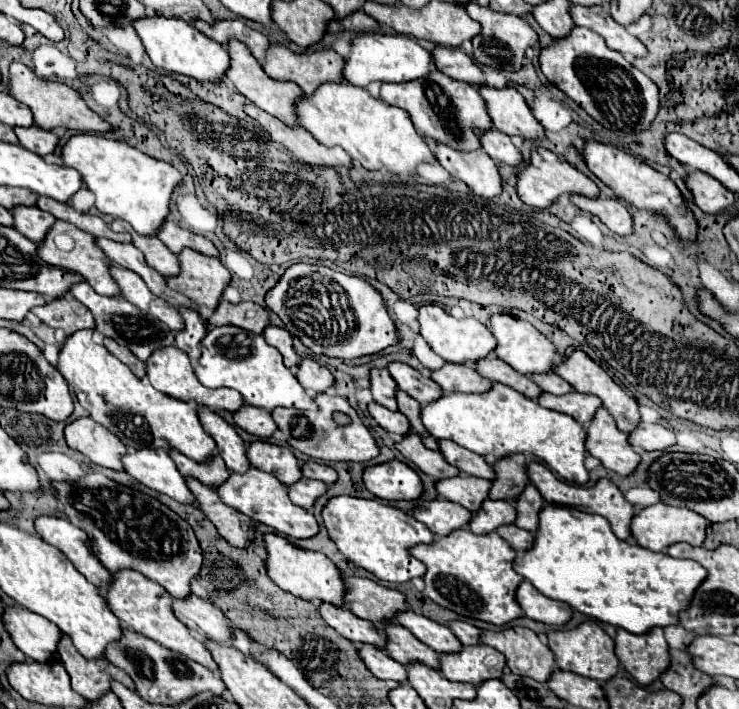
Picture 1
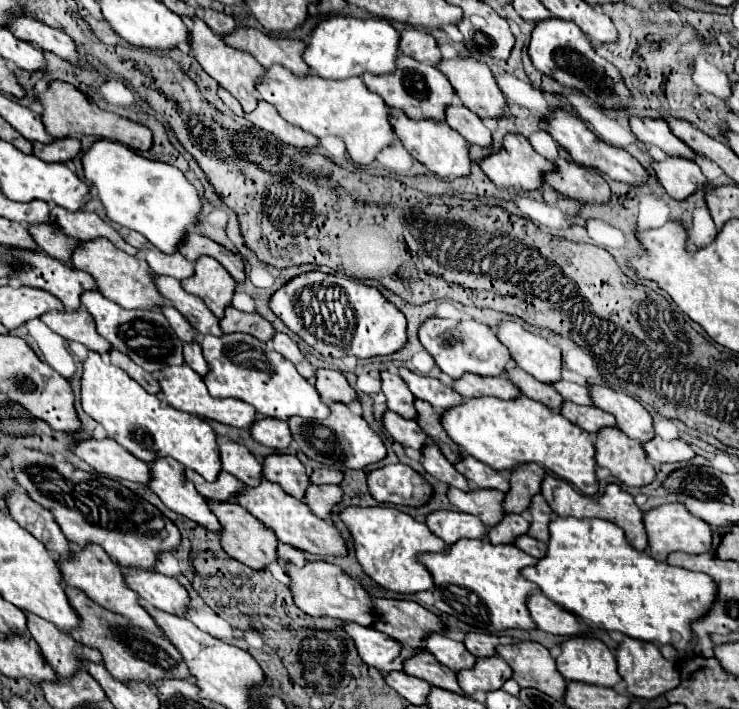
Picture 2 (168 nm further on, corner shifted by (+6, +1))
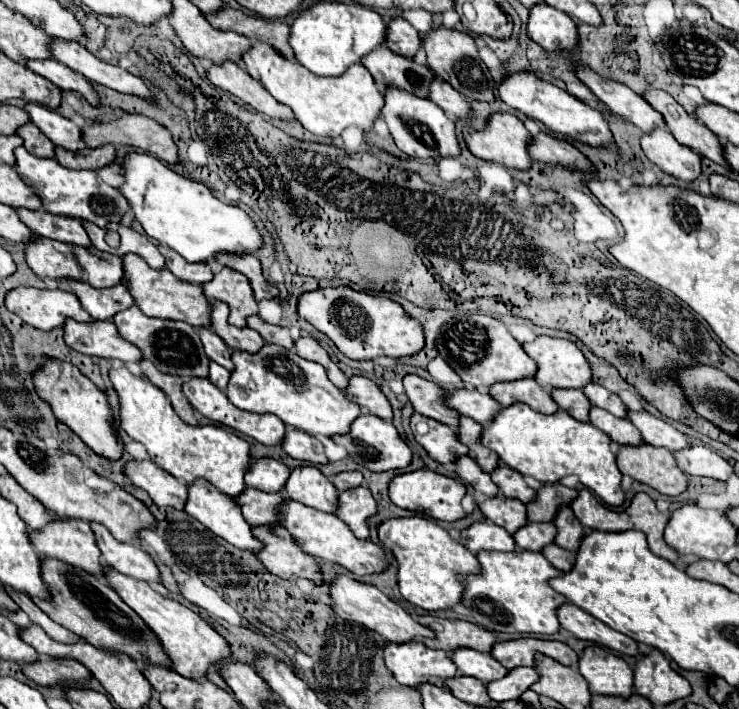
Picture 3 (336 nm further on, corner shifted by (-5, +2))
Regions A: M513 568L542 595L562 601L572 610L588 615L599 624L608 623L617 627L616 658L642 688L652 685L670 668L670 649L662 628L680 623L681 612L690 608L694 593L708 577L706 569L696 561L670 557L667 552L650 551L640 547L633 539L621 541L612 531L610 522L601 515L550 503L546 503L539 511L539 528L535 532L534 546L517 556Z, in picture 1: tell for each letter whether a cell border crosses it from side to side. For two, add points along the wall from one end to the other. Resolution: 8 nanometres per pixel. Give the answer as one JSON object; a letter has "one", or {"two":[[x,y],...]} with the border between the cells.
{"A":{"two":[[618,628],[623,628],[635,634],[648,632],[653,627],[661,628]]}}

